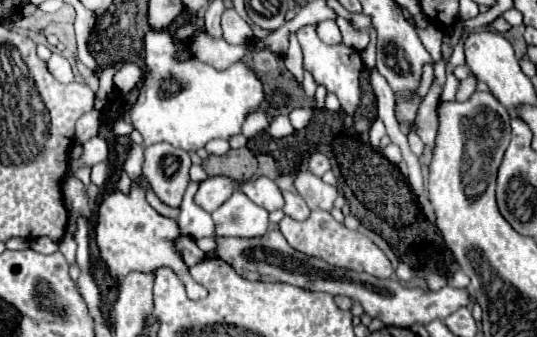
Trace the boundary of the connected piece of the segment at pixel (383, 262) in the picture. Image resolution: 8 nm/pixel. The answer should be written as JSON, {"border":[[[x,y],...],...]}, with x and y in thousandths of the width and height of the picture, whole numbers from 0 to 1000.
{"border":[[[581,626],[581,638],[570,656],[551,656],[551,650],[529,644],[521,656],[521,685],[547,739],[555,739],[570,757],[607,769],[611,780],[622,780],[626,792],[682,804],[708,828],[723,828],[734,810],[734,792],[711,739],[704,739],[682,697],[674,697],[667,685],[652,685],[637,662],[622,656],[622,644],[611,626]]]}

